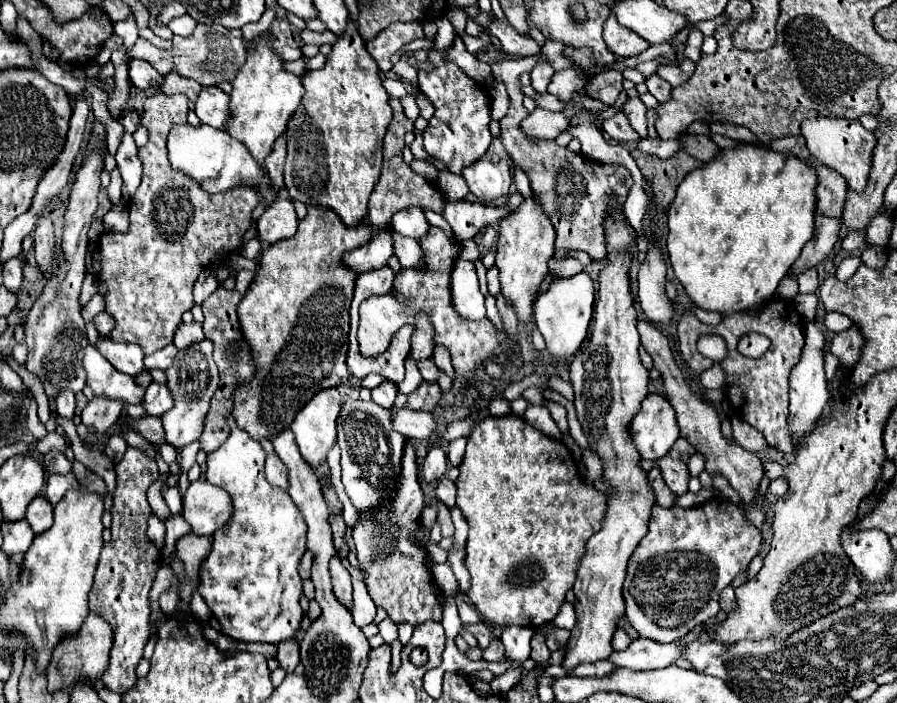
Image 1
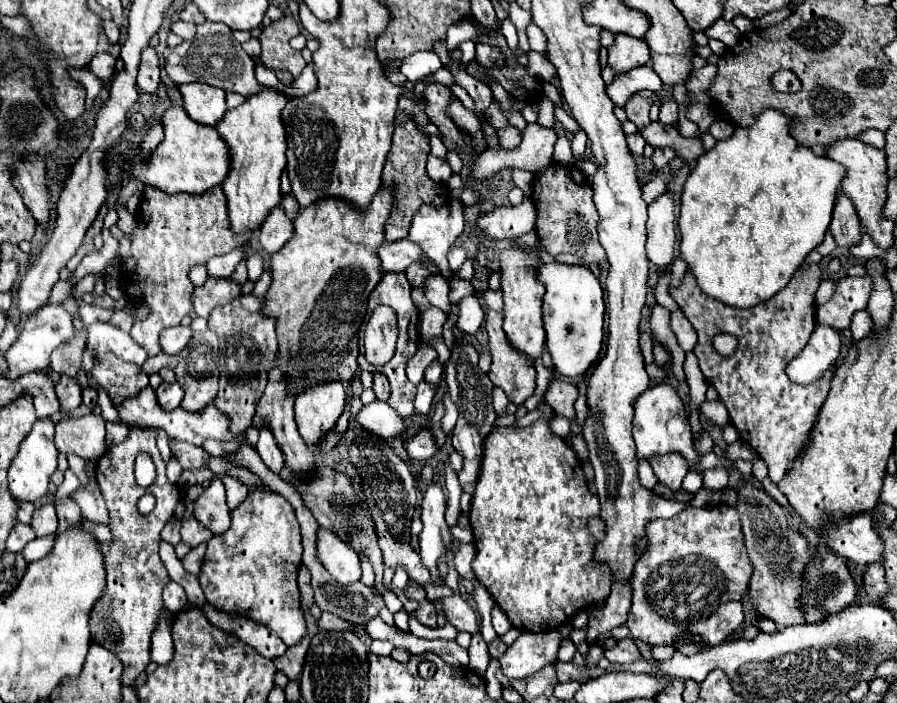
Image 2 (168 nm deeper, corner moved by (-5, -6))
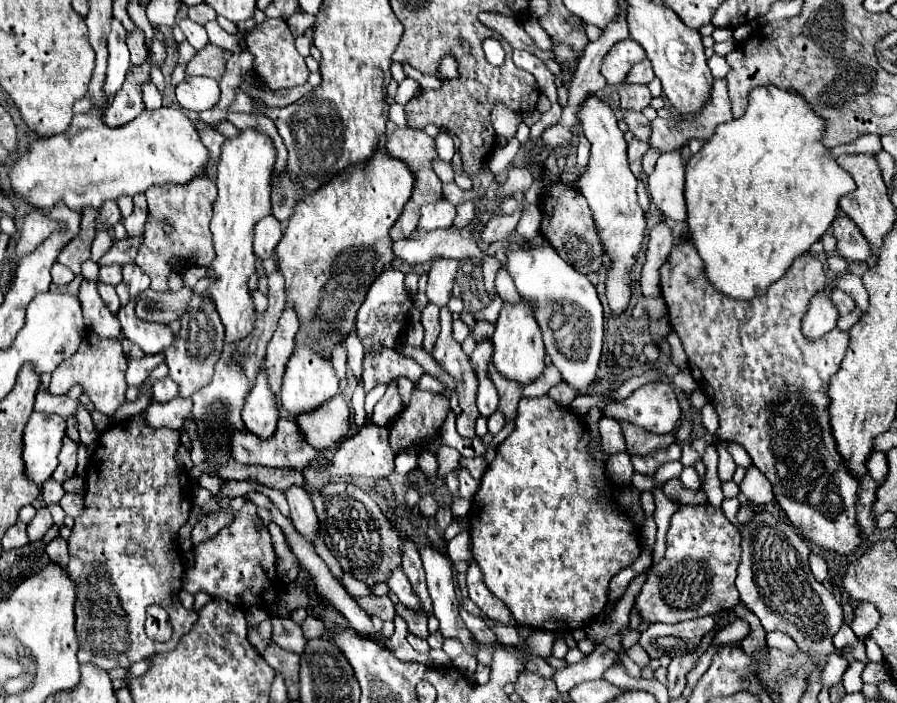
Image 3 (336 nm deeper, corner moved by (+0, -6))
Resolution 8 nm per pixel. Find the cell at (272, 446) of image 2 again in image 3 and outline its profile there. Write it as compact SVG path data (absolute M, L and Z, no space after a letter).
M261 369L255 381L255 387L251 389L251 393L245 399L245 407L243 407L245 429L261 439L269 439L275 431L279 413L281 411L279 411L277 399L273 397L273 393L267 387L265 369Z

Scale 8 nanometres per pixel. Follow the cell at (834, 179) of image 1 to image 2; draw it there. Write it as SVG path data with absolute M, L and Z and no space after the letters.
M842 193L838 195L836 207L834 207L830 233L834 235L834 239L840 247L854 247L854 245L860 243L860 237L862 237L860 219L854 211L854 205Z

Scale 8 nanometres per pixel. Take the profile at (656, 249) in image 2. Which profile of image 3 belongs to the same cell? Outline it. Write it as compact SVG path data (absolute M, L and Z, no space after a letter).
M681 151L663 153L653 173L649 175L647 183L649 197L663 216L674 221L686 221L683 187L685 187L685 167L681 161Z

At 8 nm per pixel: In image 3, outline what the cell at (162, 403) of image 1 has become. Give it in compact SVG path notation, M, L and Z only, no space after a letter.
M165 377L165 379L161 379L161 381L157 381L153 385L153 399L157 403L167 403L173 397L177 397L177 385L173 383L173 379Z

